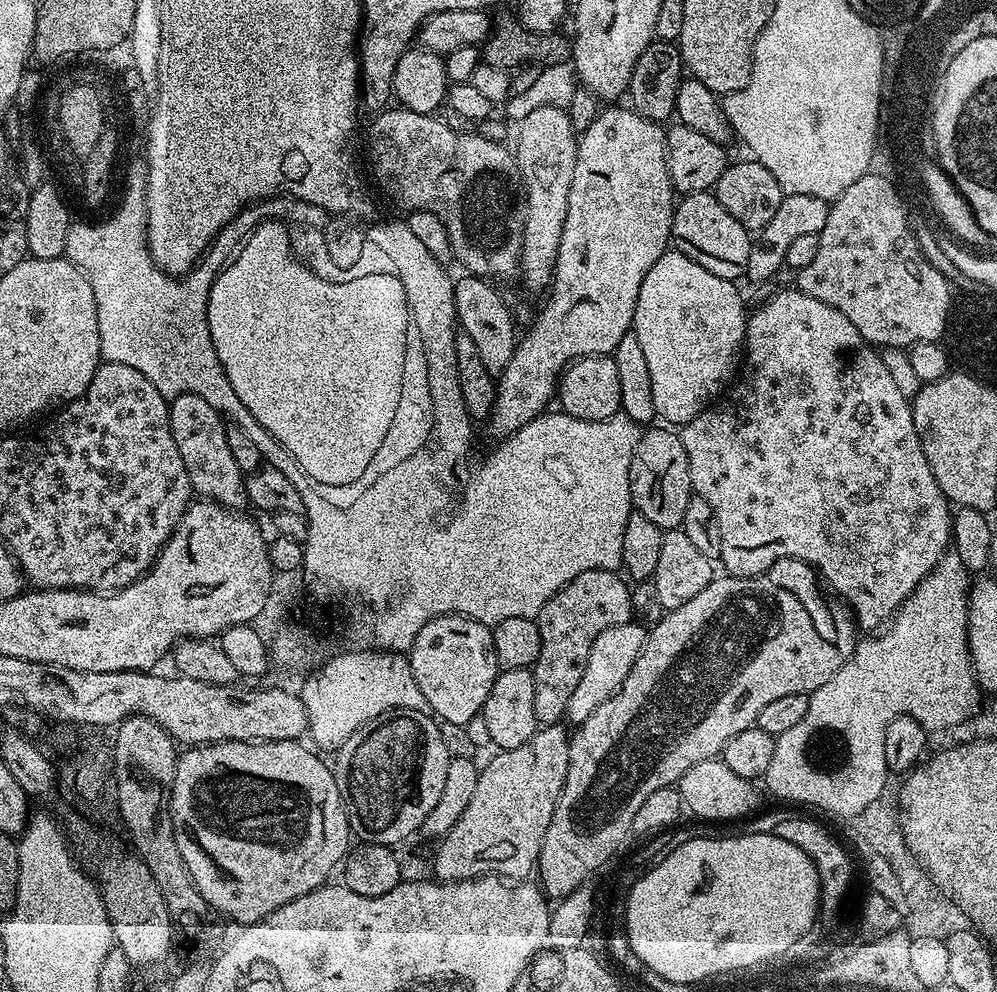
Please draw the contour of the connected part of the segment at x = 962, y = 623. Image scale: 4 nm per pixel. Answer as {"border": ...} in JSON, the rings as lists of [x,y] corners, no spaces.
{"border":[[[951,550],[944,553],[942,559],[922,578],[922,582],[914,590],[910,598],[896,611],[895,616],[890,621],[890,626],[885,627],[883,631],[873,640],[861,639],[856,644],[852,655],[826,682],[823,686],[818,686],[808,698],[808,709],[806,715],[797,722],[786,734],[776,737],[774,746],[774,758],[770,758],[770,766],[762,778],[762,784],[765,789],[769,788],[780,800],[789,800],[792,804],[809,804],[812,808],[821,808],[824,812],[833,812],[836,816],[849,816],[855,818],[862,814],[866,806],[882,793],[884,787],[890,784],[890,773],[886,766],[886,726],[894,722],[894,718],[899,716],[912,716],[915,720],[928,729],[929,733],[943,728],[951,728],[967,721],[972,715],[972,707],[976,704],[976,692],[978,685],[976,683],[976,674],[972,671],[972,656],[968,652],[968,589],[970,587],[970,574],[966,566],[958,558],[958,554]]]}

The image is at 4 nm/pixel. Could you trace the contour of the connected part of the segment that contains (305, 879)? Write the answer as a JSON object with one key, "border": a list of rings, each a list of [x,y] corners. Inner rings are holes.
{"border":[[[223,740],[221,744],[201,744],[181,751],[176,758],[176,777],[167,799],[167,811],[173,822],[174,841],[177,842],[178,853],[189,872],[189,878],[200,891],[209,909],[217,908],[237,920],[237,925],[257,924],[264,920],[274,910],[286,906],[286,902],[294,902],[294,898],[302,898],[302,894],[310,894],[315,888],[323,888],[329,883],[332,871],[341,867],[342,861],[350,851],[350,829],[348,815],[338,790],[336,773],[328,768],[315,756],[317,753],[311,747],[303,748],[303,743],[295,740],[262,740],[249,742],[247,740]]]}

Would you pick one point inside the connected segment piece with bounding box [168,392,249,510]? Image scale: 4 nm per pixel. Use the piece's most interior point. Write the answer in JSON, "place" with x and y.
{"place":[199,431]}

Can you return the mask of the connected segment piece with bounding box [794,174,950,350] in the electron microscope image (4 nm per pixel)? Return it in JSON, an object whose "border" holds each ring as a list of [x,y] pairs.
{"border":[[[869,174],[858,178],[835,200],[831,201],[826,218],[826,226],[819,232],[818,254],[810,266],[799,269],[795,273],[795,287],[810,294],[810,298],[818,298],[818,302],[826,302],[826,306],[834,306],[850,322],[854,322],[854,330],[862,334],[862,338],[877,349],[886,348],[909,349],[918,342],[939,341],[949,331],[950,326],[936,326],[936,316],[920,316],[920,312],[906,312],[906,302],[910,302],[914,294],[914,266],[916,252],[926,254],[921,241],[916,240],[912,228],[908,225],[908,212],[904,209],[904,200],[900,192],[884,176]]]}

